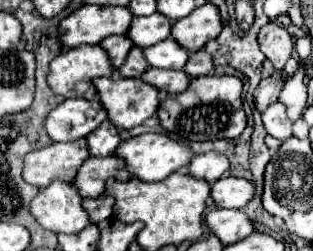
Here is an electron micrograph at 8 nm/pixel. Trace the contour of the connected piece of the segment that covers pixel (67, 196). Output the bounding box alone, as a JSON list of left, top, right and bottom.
[31,180,91,234]

